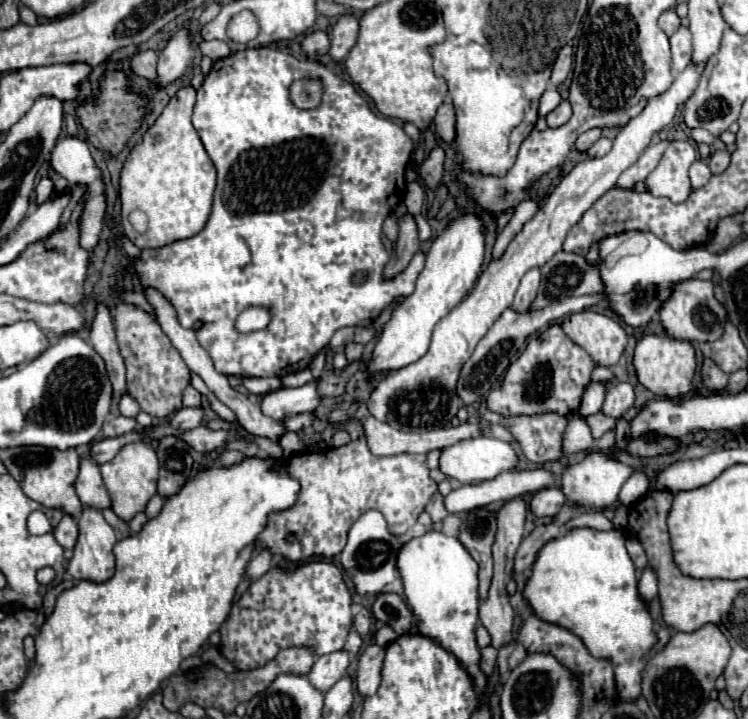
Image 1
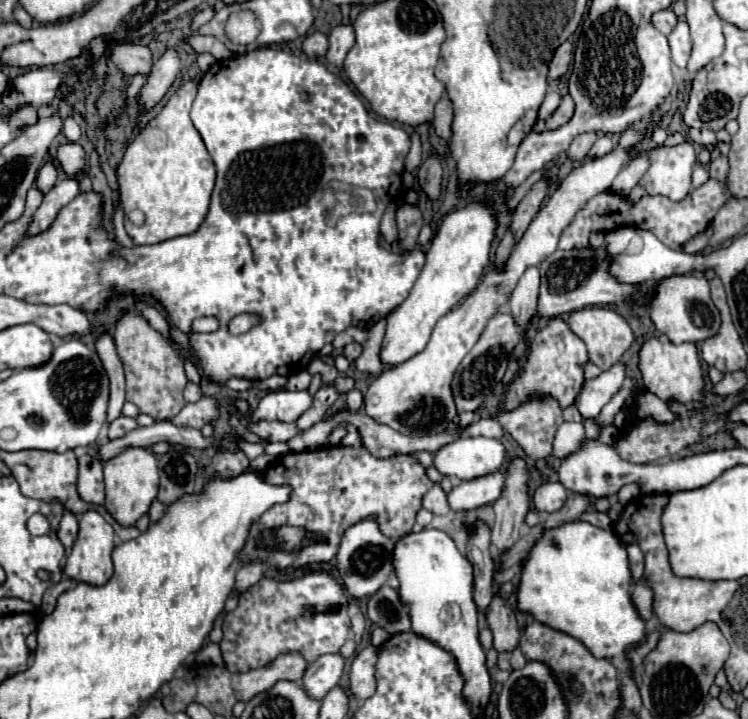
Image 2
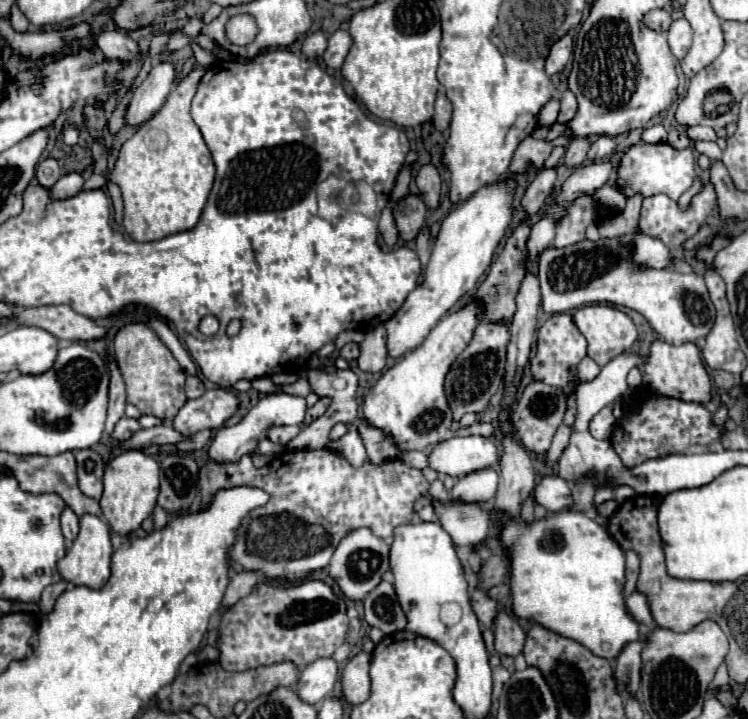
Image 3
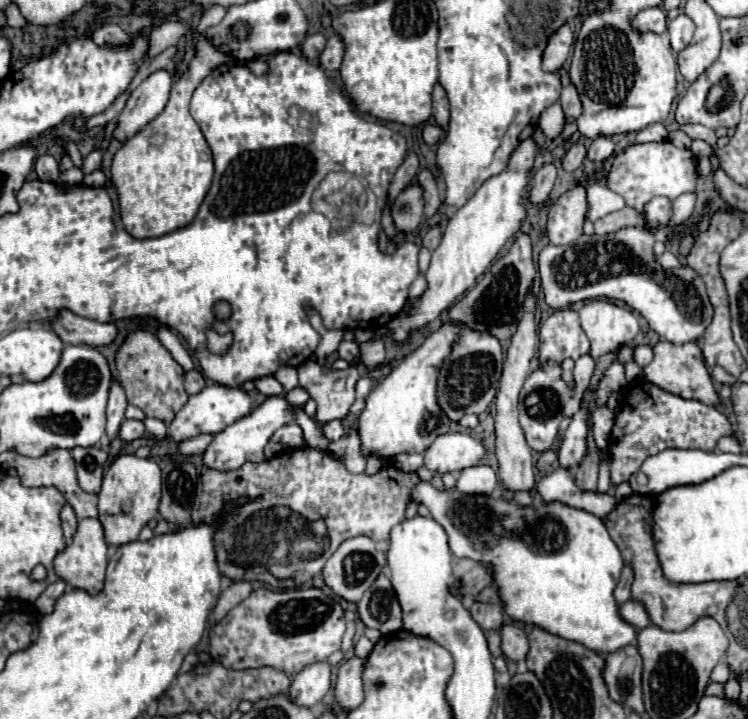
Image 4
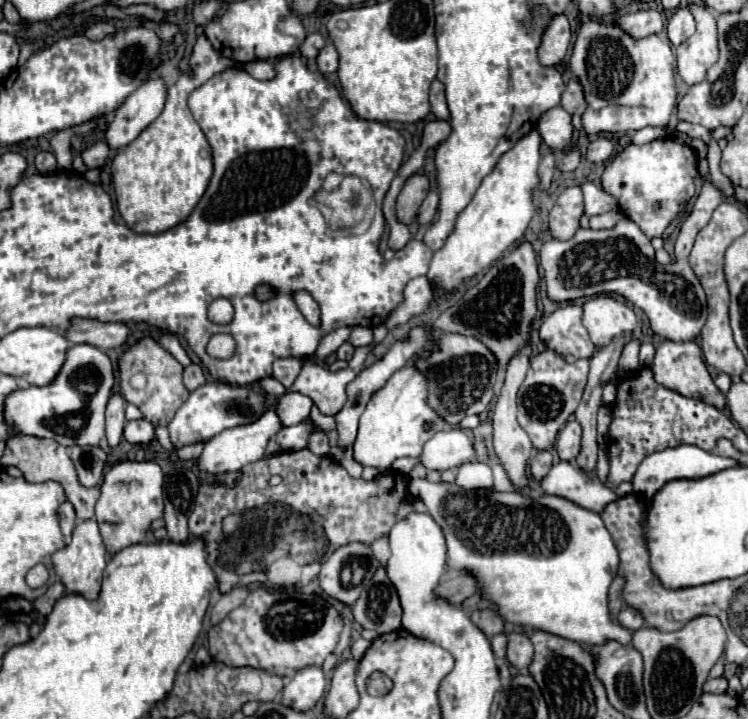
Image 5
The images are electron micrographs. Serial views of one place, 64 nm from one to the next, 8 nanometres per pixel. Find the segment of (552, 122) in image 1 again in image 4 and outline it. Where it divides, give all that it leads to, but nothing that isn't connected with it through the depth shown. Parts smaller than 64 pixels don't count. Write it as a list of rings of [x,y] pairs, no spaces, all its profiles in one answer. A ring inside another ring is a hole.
[[[570,84],[562,90],[560,94],[560,104],[562,104],[562,110],[564,110],[564,116],[570,120],[570,118],[578,118],[580,112],[582,112],[582,104],[580,104],[580,98],[578,98],[578,92],[576,88]]]

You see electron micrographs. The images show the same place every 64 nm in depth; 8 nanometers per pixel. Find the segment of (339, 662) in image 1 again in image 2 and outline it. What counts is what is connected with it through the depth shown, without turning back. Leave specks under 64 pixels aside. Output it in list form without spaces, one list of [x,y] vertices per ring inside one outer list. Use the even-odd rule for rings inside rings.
[[[326,654],[320,656],[316,662],[312,662],[302,678],[304,690],[312,698],[324,698],[330,688],[334,688],[344,672],[344,656],[342,654]]]

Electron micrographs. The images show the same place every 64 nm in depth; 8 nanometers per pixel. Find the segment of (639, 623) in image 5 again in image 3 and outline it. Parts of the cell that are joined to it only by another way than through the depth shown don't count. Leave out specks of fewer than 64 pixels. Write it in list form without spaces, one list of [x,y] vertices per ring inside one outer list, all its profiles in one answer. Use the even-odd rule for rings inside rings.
[[[634,590],[634,592],[626,598],[626,608],[628,608],[628,612],[634,616],[636,622],[640,622],[640,624],[652,624],[652,622],[654,622],[652,614],[650,614],[648,598],[646,598],[642,592]]]

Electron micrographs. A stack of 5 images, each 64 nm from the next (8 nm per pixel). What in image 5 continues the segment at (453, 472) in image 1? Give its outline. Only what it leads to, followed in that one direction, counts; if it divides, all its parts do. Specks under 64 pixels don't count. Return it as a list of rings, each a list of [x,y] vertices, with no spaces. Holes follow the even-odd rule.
[[[444,430],[432,436],[428,444],[424,444],[420,462],[428,470],[444,472],[450,468],[458,468],[460,464],[472,462],[474,456],[476,456],[476,450],[470,438],[462,430]]]

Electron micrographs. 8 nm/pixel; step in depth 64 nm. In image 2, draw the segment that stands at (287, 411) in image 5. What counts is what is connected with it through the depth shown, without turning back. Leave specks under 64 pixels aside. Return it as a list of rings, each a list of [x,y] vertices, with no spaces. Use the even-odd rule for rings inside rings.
[[[304,370],[304,372],[298,372],[298,374],[290,376],[286,388],[288,390],[306,390],[310,386],[310,380],[312,380],[312,374]]]

